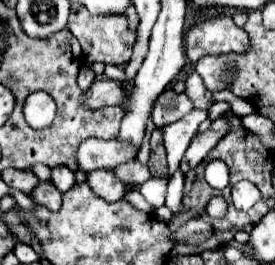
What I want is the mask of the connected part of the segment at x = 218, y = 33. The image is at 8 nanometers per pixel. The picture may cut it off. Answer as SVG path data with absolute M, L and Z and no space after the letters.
M232 16L204 20L186 34L186 56L198 62L202 56L220 56L228 52L242 54L248 50L248 34L232 22Z

